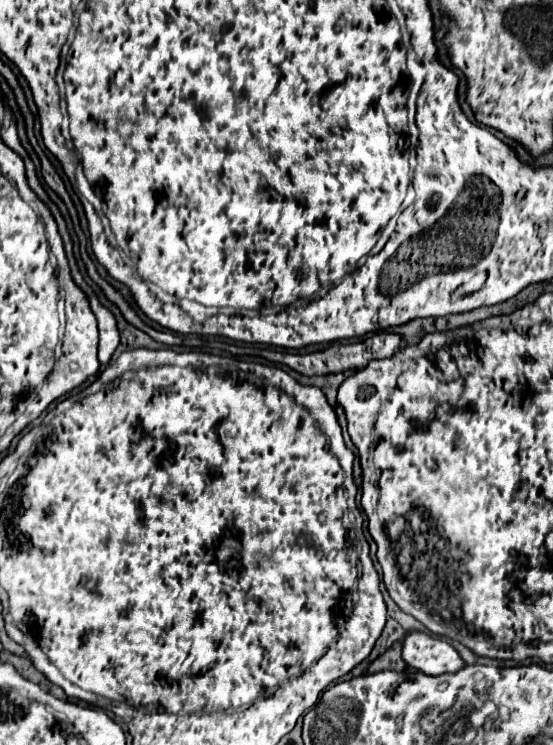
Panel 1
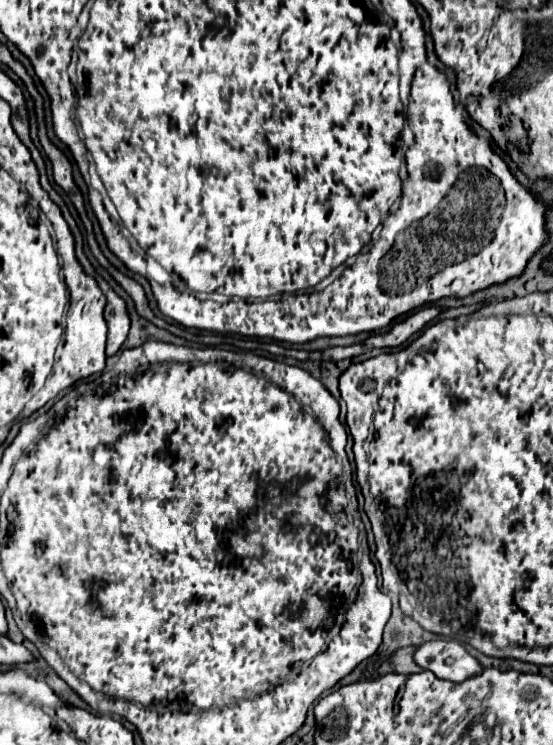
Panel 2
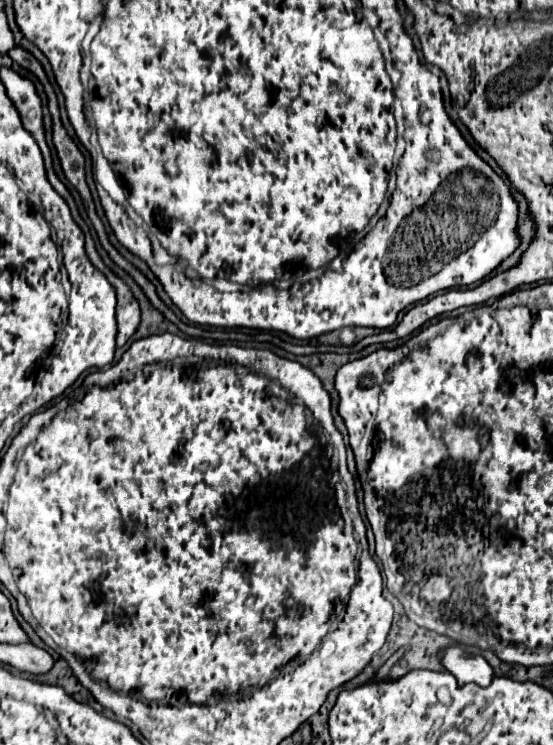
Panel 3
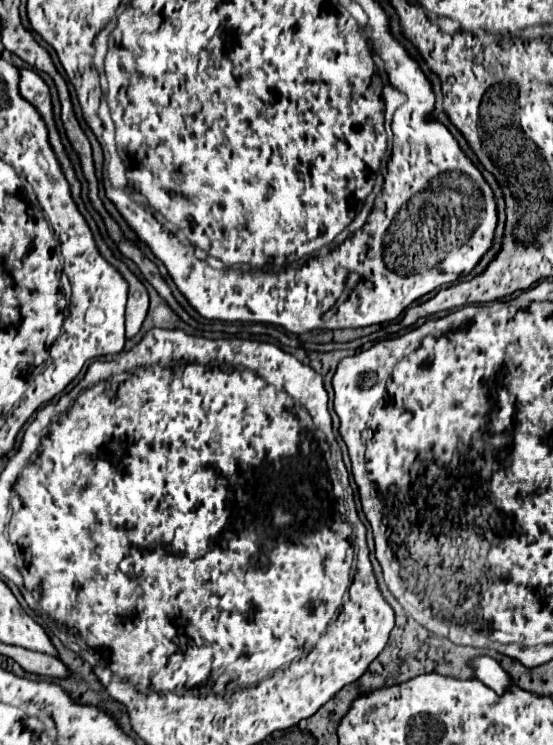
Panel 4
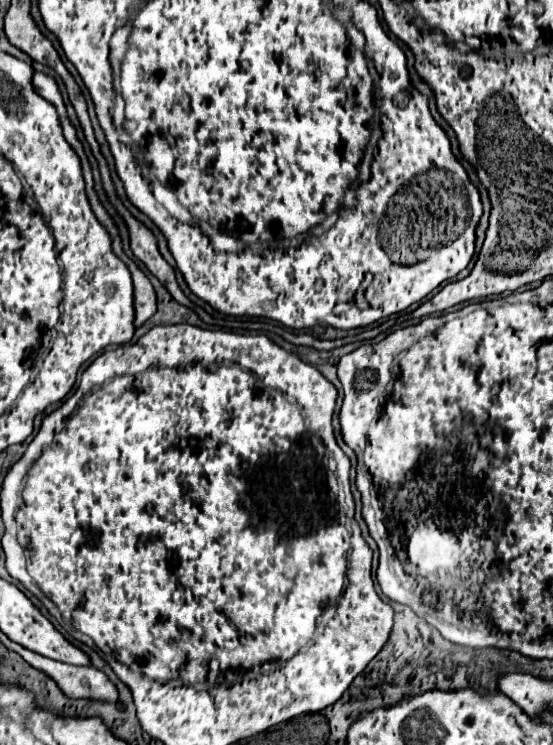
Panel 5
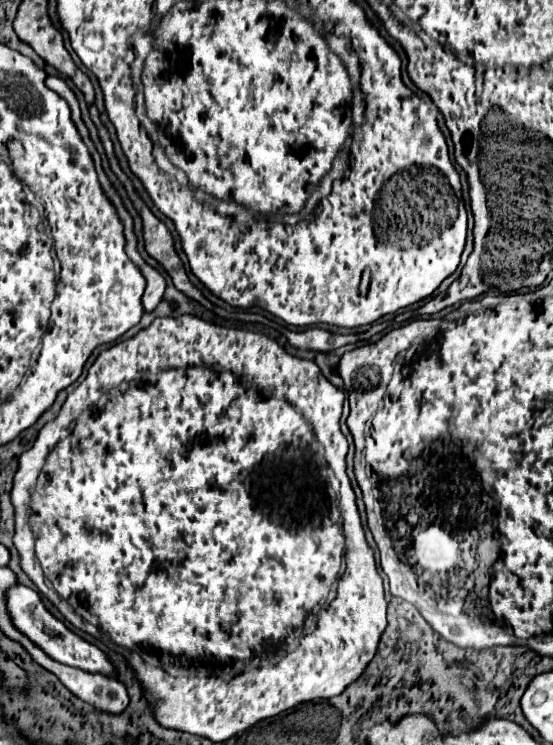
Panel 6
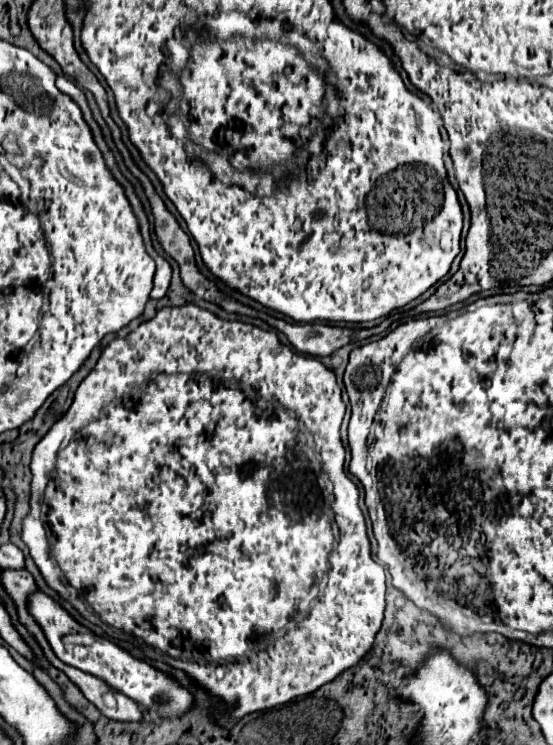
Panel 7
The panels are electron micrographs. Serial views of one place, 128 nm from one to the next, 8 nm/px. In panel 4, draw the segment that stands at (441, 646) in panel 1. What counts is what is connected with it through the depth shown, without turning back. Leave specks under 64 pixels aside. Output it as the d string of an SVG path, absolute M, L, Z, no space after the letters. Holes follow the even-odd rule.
M478 656L476 660L468 662L474 670L474 676L486 684L488 688L496 690L496 694L504 694L504 690L510 686L510 676L500 668L500 664L490 656Z

